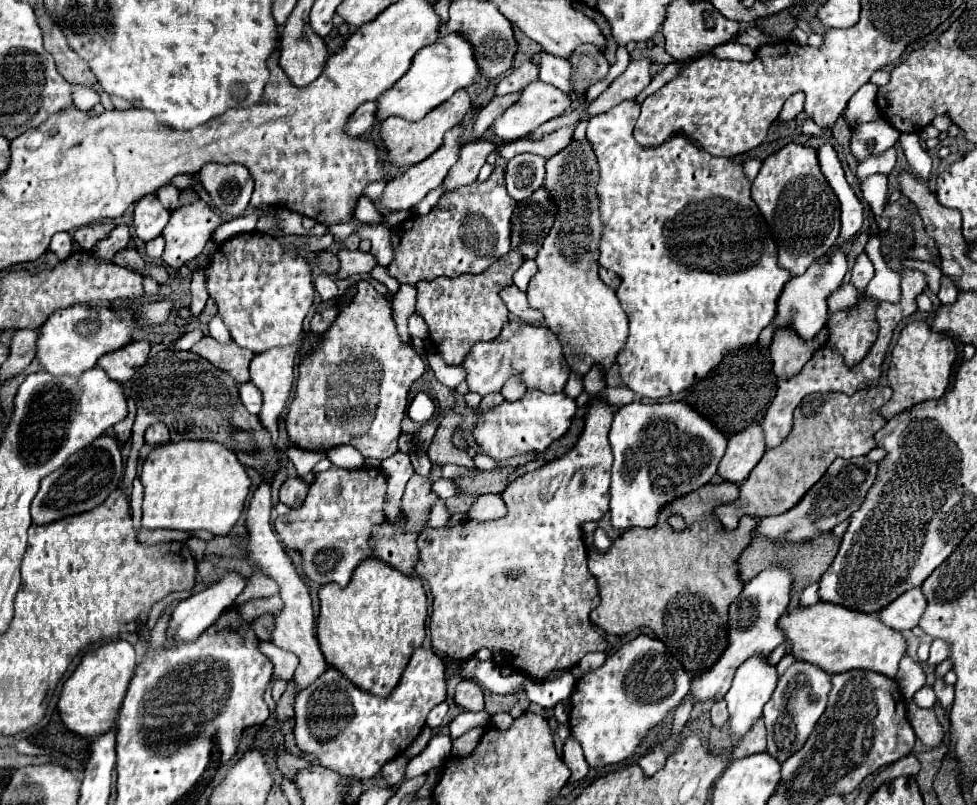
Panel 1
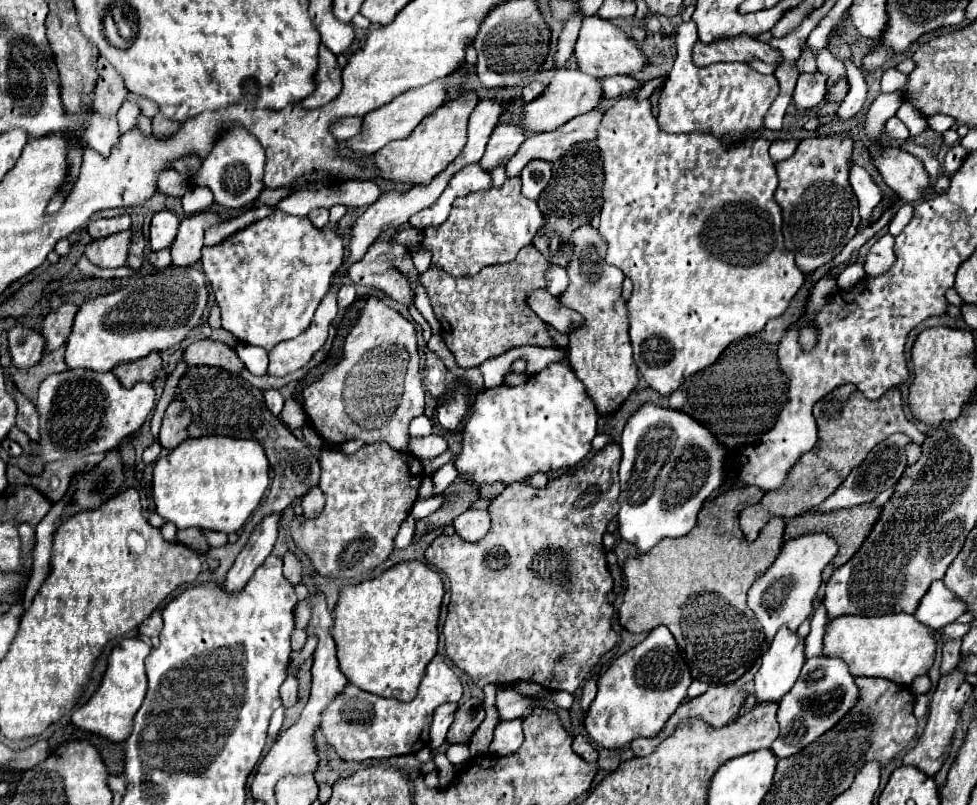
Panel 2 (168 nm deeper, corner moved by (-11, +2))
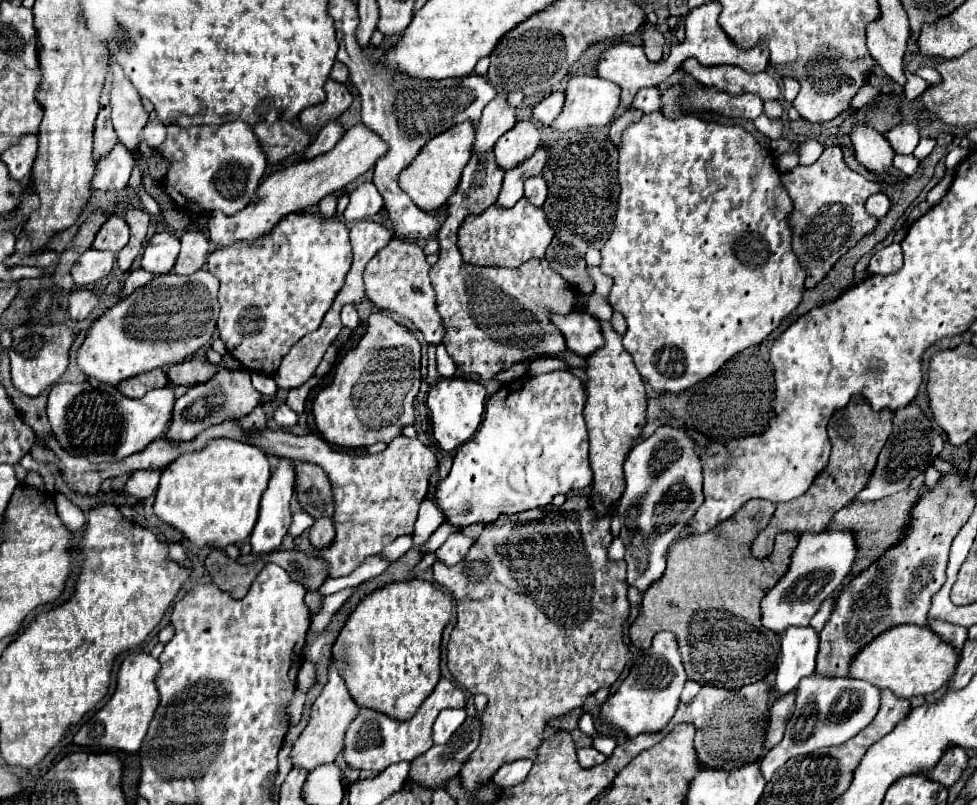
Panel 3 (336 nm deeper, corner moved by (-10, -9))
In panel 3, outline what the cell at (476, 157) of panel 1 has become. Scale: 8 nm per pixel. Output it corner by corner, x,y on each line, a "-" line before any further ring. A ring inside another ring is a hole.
530,120
518,122
494,146
496,166
504,170
512,170
520,166
520,162
528,160
538,146
540,146
540,134
536,126

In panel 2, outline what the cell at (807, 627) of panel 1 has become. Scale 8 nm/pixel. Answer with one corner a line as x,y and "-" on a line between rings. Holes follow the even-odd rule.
907,613
883,617
837,617
827,623
823,645
823,655
843,659
855,677
885,677
905,687
909,687
915,677
929,673
937,649
933,631

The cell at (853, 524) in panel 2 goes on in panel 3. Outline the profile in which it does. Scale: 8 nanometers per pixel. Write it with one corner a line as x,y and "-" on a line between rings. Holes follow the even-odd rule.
924,488
920,490
912,490
912,492
898,492
896,496
886,496
884,500
878,500
878,502
872,502
872,504
848,504
844,506
842,510
838,510
834,516
832,516
832,522
828,524
828,530
850,530
856,538
856,546
858,546
858,552
856,552
856,560
852,564
852,576
860,574
868,564
872,564
872,560
876,560
880,556
880,552
884,552
884,548
890,548
904,532
904,524
908,524
908,510
912,508
912,504
918,500
918,494
922,492

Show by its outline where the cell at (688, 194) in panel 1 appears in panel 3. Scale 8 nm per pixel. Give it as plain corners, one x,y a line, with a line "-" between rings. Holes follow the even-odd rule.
652,112
652,114
644,114
640,122
630,124
622,132
622,140
616,148
620,152
620,158
618,158
620,194
616,200
618,210
616,210
614,230
600,250
600,254
602,254
600,270
614,278
614,288
610,292
610,304
614,310
622,312
626,318
628,330
624,334
622,344
630,352
640,376
658,394
680,394
682,390
686,390
686,388
694,386
696,382
708,378
710,374
718,372
720,366
726,360
730,360
734,354
742,352
744,348
760,344
800,304
802,294
804,294
806,274
790,248
792,232
786,222
786,216
792,212
792,200
780,182
778,170
774,168
776,166
774,156
768,150
764,150
760,144
756,150
754,136
748,134
740,126
724,126
724,124
706,122
706,120
700,120
694,116
682,116
676,120
668,120
660,112

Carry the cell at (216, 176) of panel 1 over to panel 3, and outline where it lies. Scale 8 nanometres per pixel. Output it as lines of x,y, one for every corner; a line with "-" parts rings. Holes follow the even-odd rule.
244,122
192,126
184,130
170,124
168,136
158,150
170,162
164,178
166,192
178,206
178,194
184,196
186,208
192,212
220,210
228,216
240,212
252,200
266,170
266,158
260,152
258,140

